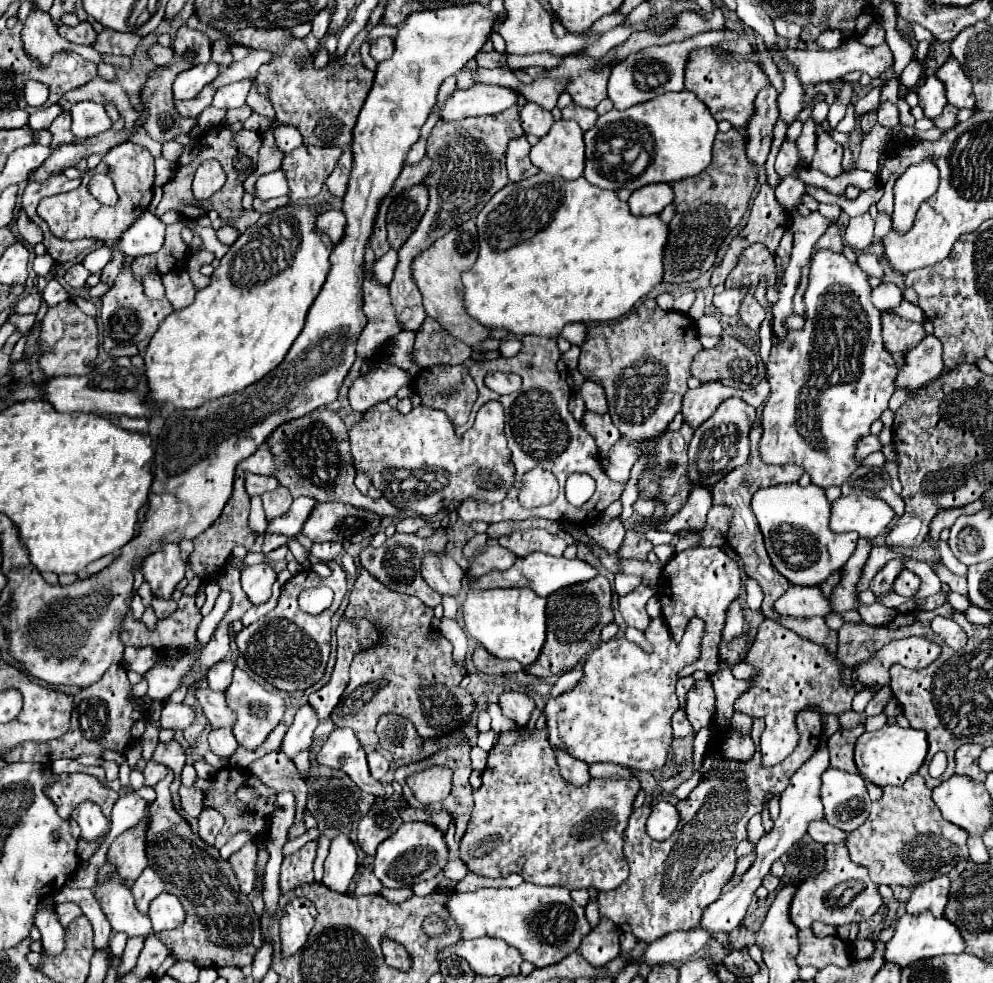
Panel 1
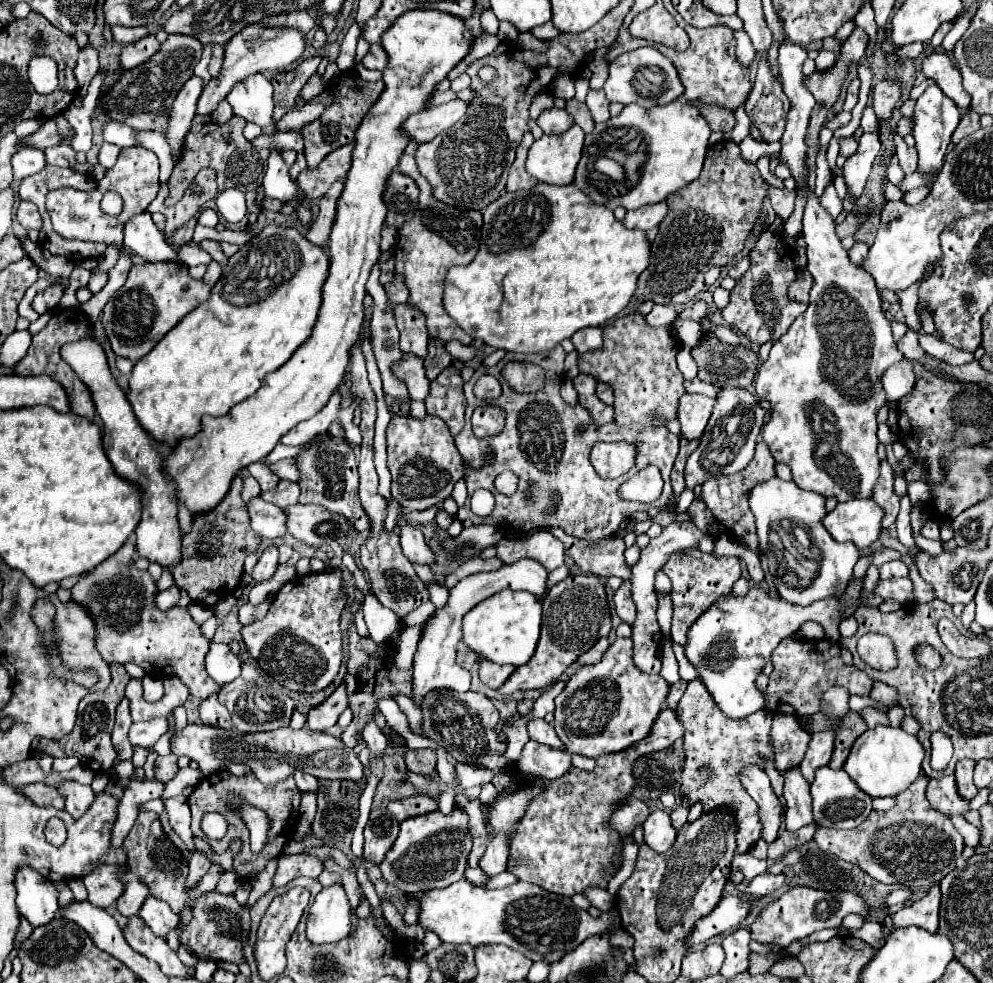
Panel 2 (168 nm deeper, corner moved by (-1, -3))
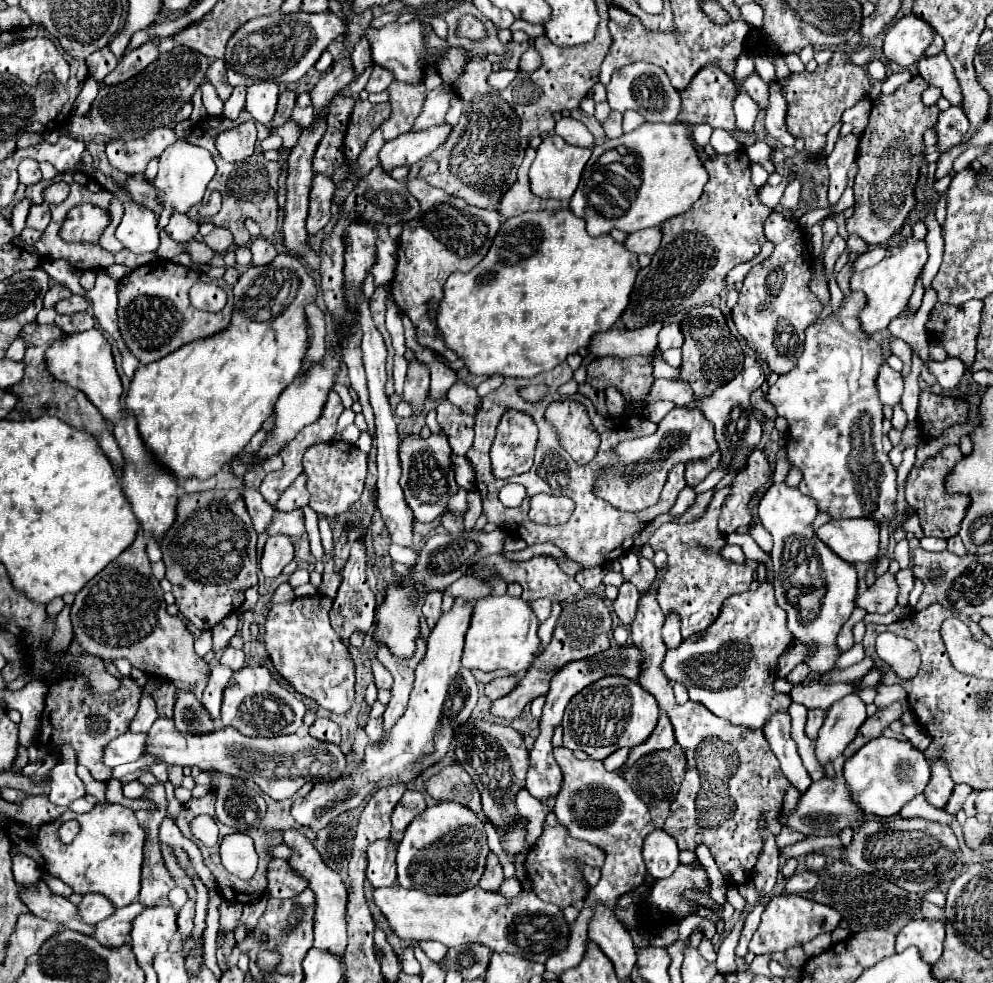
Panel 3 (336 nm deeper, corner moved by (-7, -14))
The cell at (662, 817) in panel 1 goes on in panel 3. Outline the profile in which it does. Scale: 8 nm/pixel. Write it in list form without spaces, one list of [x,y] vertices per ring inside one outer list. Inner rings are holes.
[[[655,829],[645,837],[643,843],[643,857],[647,871],[655,877],[669,877],[679,865],[679,849],[675,839],[665,833],[663,829]]]

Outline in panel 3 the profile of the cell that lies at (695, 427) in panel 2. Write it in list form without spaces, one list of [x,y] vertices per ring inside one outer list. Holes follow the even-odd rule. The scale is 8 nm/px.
[[[675,407],[661,419],[659,429],[653,435],[629,439],[615,447],[621,457],[621,463],[605,477],[599,477],[595,493],[621,511],[643,511],[659,501],[667,471],[673,465],[709,457],[715,449],[717,441],[713,437],[713,423],[709,423],[709,419],[701,415],[701,411]]]

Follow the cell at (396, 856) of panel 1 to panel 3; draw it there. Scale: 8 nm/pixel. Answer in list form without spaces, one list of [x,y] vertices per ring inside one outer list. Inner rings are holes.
[[[439,803],[433,807],[427,807],[421,815],[417,815],[411,825],[405,829],[405,837],[399,843],[397,851],[397,875],[399,875],[399,885],[409,887],[409,889],[421,889],[425,893],[461,893],[467,891],[469,887],[475,887],[483,875],[485,867],[485,857],[489,853],[487,847],[487,837],[483,831],[483,821],[477,813],[467,809],[461,803]],[[429,851],[435,851],[435,859],[429,857]]]

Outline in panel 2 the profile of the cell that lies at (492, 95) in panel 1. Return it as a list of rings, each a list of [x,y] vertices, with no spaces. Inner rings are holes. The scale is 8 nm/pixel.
[[[455,98],[441,106],[427,108],[423,112],[409,116],[403,122],[403,132],[417,144],[425,144],[435,136],[439,136],[443,130],[451,128],[465,114],[465,110],[467,110],[467,102]]]

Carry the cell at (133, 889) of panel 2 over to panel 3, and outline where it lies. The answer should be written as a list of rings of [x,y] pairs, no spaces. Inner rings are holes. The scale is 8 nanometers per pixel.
[[[139,901],[129,903],[129,907],[115,909],[115,913],[95,925],[95,939],[105,947],[121,947],[129,939],[133,919],[143,911]]]

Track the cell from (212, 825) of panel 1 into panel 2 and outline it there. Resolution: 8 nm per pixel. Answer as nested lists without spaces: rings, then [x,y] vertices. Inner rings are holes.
[[[193,852],[193,856],[191,856],[191,860],[189,860],[189,876],[187,876],[187,884],[185,884],[185,888],[189,890],[189,888],[193,888],[199,880],[201,880],[201,876],[209,870],[209,866],[211,866],[211,862],[205,858],[205,854],[203,852]]]

